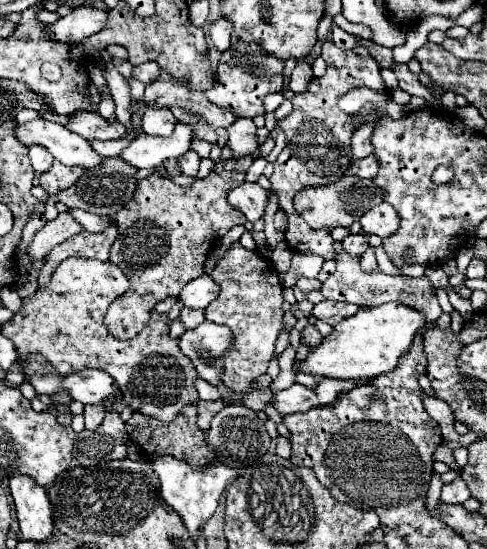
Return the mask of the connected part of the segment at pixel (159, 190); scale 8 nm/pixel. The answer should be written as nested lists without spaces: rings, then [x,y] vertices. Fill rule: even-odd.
[[[236,158],[238,168],[226,172],[220,160],[206,178],[198,178],[190,186],[178,186],[158,174],[150,174],[138,182],[132,200],[116,214],[118,238],[110,248],[110,262],[118,264],[130,282],[126,294],[116,298],[106,312],[106,328],[114,338],[134,338],[146,326],[150,310],[158,302],[180,294],[186,282],[206,274],[204,262],[212,244],[232,226],[246,222],[246,216],[228,204],[226,194],[244,182],[244,174],[252,162],[252,158]]]

